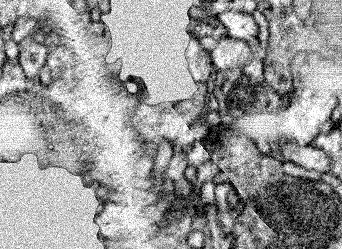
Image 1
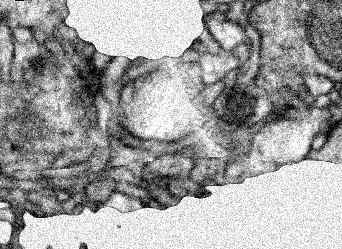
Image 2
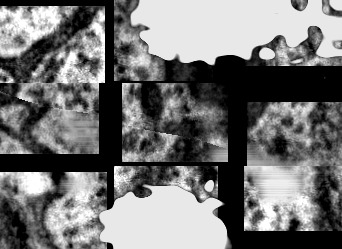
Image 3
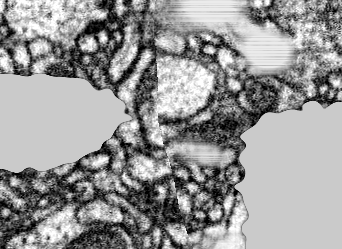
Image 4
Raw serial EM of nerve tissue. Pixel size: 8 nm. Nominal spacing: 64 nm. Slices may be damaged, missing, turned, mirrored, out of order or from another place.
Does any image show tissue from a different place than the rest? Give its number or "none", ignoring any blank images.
3

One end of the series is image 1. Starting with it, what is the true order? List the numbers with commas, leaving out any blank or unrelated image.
1, 2, 4

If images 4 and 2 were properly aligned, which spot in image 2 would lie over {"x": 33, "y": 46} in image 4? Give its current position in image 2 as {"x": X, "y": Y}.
{"x": 16, "y": 37}

